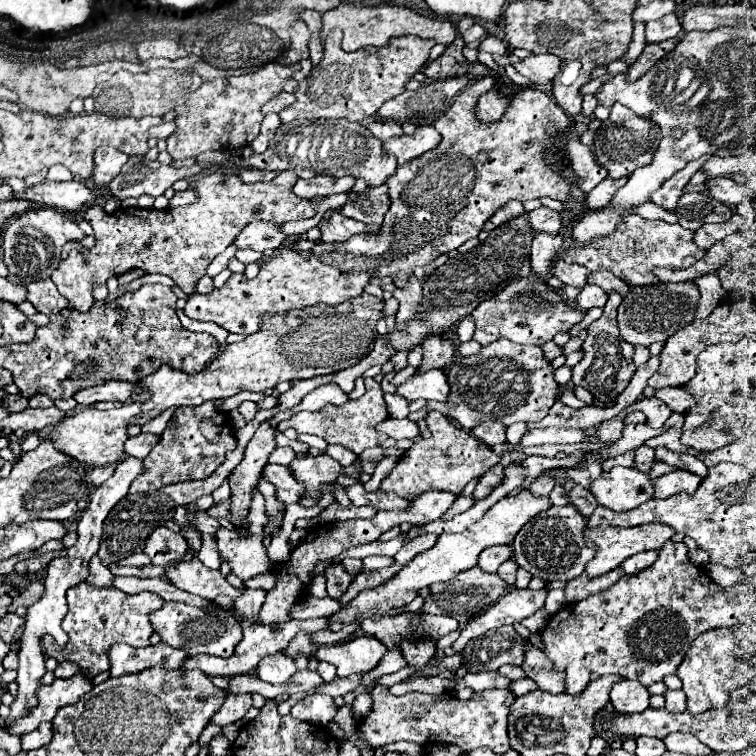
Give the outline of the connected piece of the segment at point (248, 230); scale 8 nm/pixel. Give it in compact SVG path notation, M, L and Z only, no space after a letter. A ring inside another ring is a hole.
M251 222L247 224L241 234L235 238L235 246L239 250L245 250L245 248L251 248L251 250L257 250L257 252L265 252L265 250L275 250L281 246L285 234L279 232L279 226L277 224L271 224L271 222Z

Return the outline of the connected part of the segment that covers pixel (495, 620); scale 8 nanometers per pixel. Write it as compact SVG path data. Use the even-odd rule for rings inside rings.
M529 588L509 590L491 608L487 608L481 616L469 620L463 626L461 636L453 642L453 648L457 652L461 652L463 644L467 644L471 638L483 636L491 628L499 628L503 624L515 624L515 622L529 618L543 606L545 596L547 596L547 590L529 590Z

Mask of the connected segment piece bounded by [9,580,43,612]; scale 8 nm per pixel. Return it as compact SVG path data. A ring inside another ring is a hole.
M35 580L35 582L29 582L25 590L19 592L17 598L13 598L12 604L9 607L9 612L15 612L17 608L24 606L29 607L31 604L38 602L43 596L43 582L41 580Z

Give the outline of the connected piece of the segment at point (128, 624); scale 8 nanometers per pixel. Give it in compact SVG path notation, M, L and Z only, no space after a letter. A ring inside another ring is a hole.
M81 582L79 586L67 590L67 606L69 612L63 620L63 628L69 636L65 646L59 646L51 636L41 638L43 652L47 656L57 658L57 662L77 662L85 676L95 678L97 674L109 668L107 648L117 642L125 642L129 646L149 646L149 636L153 634L153 626L149 622L149 612L161 608L161 598L153 592L141 592L129 596L117 588L95 588L89 582Z

